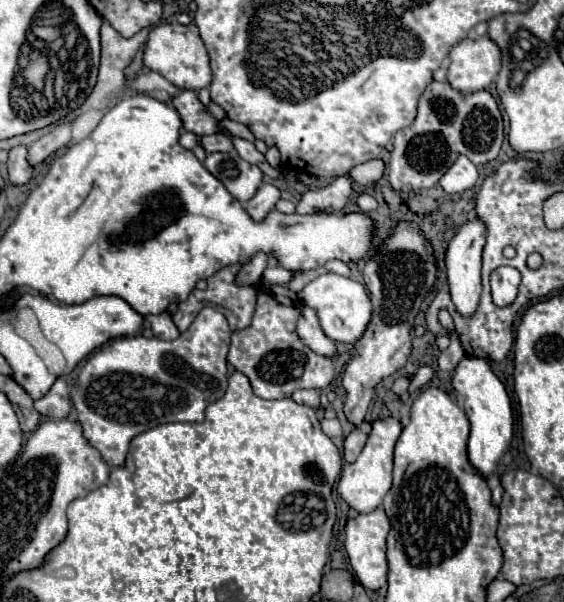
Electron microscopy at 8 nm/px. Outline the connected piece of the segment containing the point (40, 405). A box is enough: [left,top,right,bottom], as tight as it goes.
[34,377,72,419]

